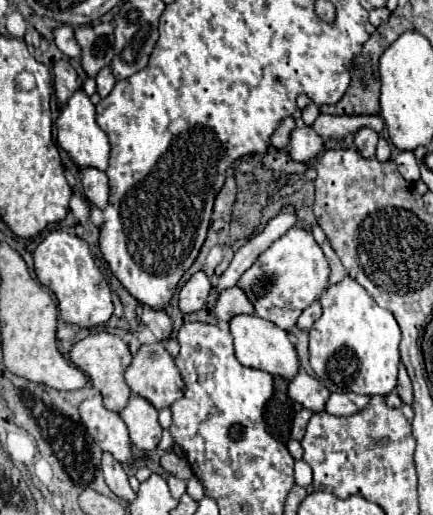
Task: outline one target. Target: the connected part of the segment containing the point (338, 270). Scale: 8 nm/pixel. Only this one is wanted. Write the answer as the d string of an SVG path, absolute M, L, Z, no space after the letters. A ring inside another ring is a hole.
M325 241L323 245L321 245L321 249L323 249L323 253L325 253L325 257L327 257L327 261L329 261L329 265L331 265L331 283L339 283L345 275L347 275L347 269L341 265L341 259L337 257L337 253L333 251L333 247L331 247L331 243L329 241Z

